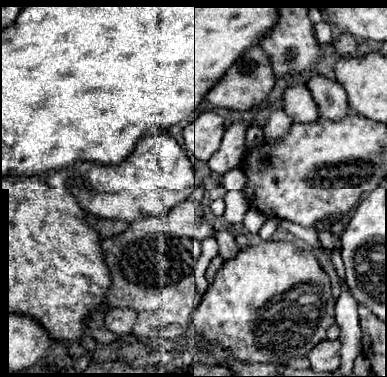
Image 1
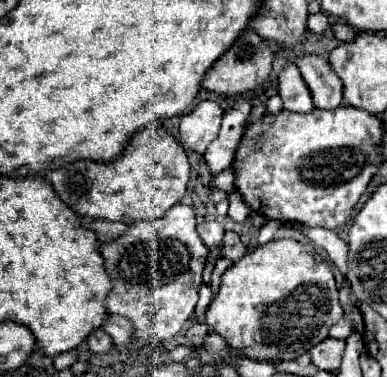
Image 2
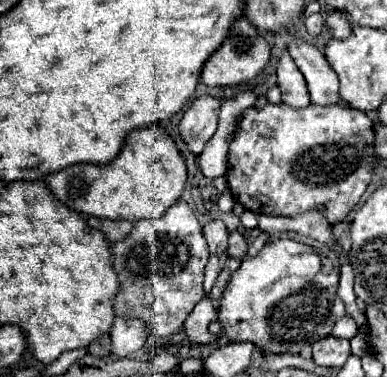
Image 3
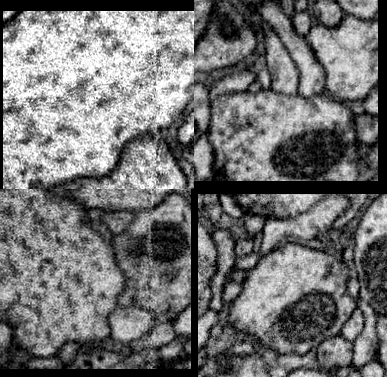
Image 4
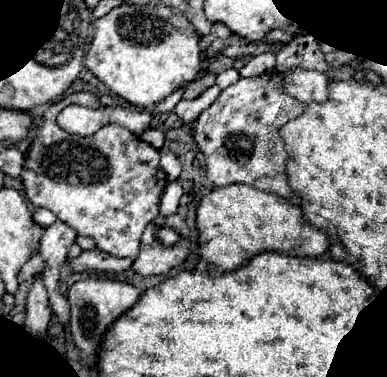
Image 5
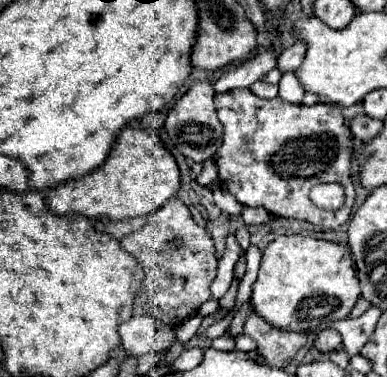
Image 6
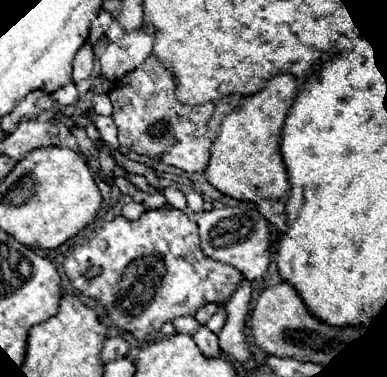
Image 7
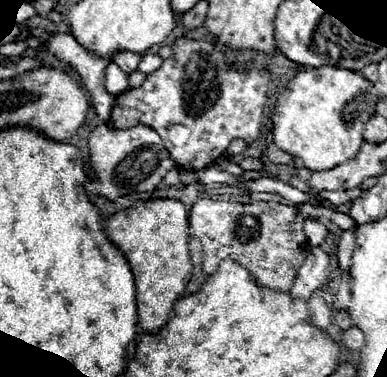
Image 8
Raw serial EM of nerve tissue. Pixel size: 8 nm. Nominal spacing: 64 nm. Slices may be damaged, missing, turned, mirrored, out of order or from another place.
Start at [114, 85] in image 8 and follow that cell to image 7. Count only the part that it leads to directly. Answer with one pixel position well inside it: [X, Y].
[212, 324]

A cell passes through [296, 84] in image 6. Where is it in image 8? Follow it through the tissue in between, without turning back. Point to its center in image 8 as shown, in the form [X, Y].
[149, 62]

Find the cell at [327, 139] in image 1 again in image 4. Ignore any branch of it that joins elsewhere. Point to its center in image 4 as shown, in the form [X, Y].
[269, 147]

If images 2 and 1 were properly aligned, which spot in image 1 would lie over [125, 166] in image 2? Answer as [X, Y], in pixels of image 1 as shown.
[127, 172]

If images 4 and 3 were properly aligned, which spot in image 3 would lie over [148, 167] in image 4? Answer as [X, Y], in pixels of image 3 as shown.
[146, 157]

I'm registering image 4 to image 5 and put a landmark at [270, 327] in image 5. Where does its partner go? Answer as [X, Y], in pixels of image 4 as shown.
[65, 108]

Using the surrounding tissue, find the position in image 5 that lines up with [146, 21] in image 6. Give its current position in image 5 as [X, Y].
[162, 360]

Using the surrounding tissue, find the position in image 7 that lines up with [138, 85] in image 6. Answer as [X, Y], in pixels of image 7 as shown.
[304, 229]

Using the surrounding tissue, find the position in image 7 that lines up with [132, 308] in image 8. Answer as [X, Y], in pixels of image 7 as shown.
[297, 103]

